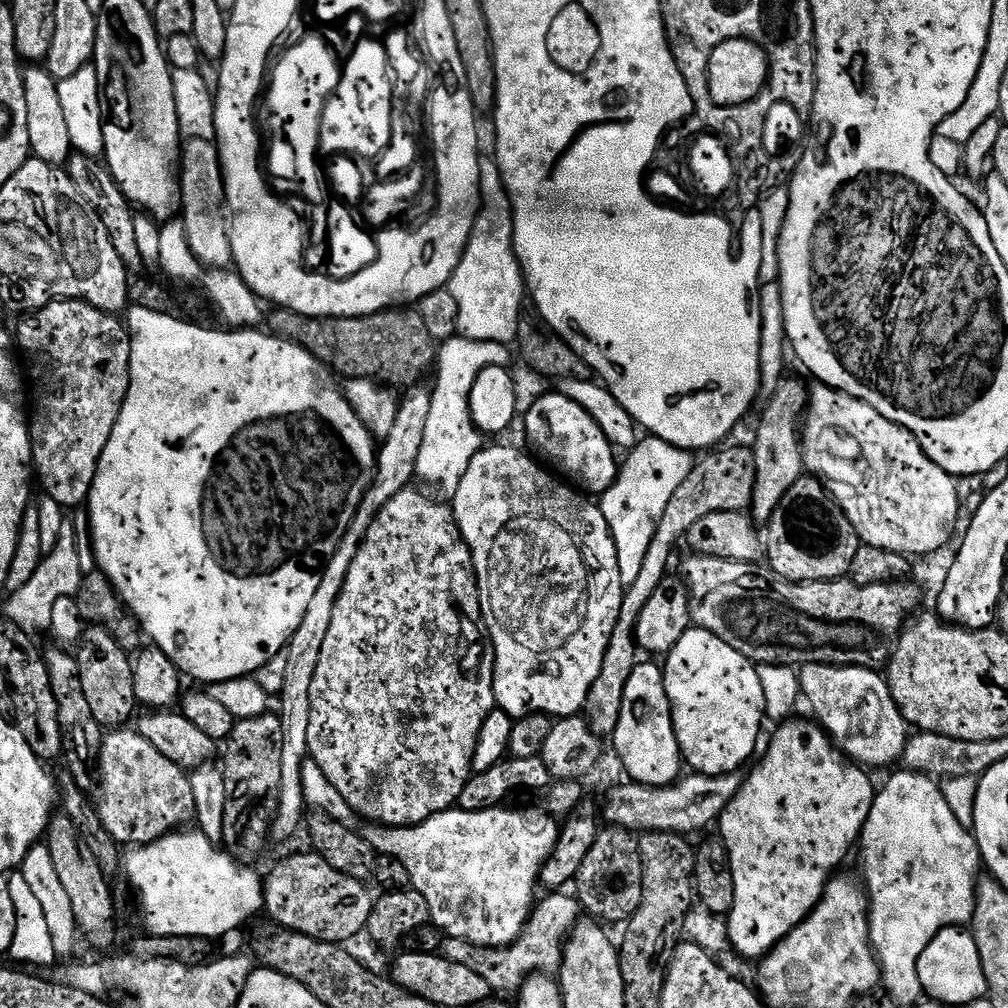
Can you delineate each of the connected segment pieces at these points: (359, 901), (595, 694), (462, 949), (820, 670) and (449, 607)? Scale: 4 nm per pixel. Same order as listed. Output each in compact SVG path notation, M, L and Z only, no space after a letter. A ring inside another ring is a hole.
M305 850L301 856L288 856L281 864L272 868L272 873L264 880L264 908L266 916L277 920L281 929L289 932L301 932L315 940L325 940L331 944L343 945L344 940L352 940L368 927L372 913L374 896L368 893L369 885L362 880L355 880L330 866L321 856L311 850Z
M720 446L693 463L690 478L674 490L674 498L666 502L666 510L656 522L656 533L650 542L650 550L646 550L646 559L642 562L642 570L638 579L624 589L622 606L618 614L618 622L612 631L610 646L606 646L606 658L602 658L602 670L598 670L598 678L594 678L594 686L590 686L586 719L592 727L592 733L601 738L615 737L616 727L622 718L622 694L626 694L626 682L630 682L630 674L634 674L638 663L636 647L636 623L638 614L642 614L642 606L650 602L654 590L669 575L668 562L676 543L687 537L690 526L706 518L706 514L719 512L742 512L752 503L754 494L754 454L751 447L728 448Z
M556 890L544 901L532 909L528 923L524 925L524 931L520 937L506 948L479 948L477 944L471 944L465 940L445 939L442 954L450 962L458 962L458 966L466 966L486 978L493 993L508 994L504 992L519 993L521 986L529 976L533 974L552 974L559 969L562 949L572 929L576 927L582 916L582 909L575 895L569 896L563 891Z
M805 664L799 669L798 675L803 699L806 704L808 700L812 707L811 715L839 745L845 756L869 769L884 768L895 760L897 763L903 757L904 748L910 739L910 725L898 710L887 679L879 671L871 668L851 668L848 664Z
M412 486L404 488L382 506L361 542L354 562L350 562L342 594L334 606L334 618L330 621L326 642L322 645L322 658L318 658L318 671L314 673L314 683L310 686L309 757L322 766L322 774L330 778L330 786L346 798L357 817L364 819L365 816L373 825L393 828L418 825L439 812L449 811L459 801L462 786L466 786L472 772L476 739L486 718L496 708L496 695L492 689L496 655L492 653L491 643L482 627L482 588L476 578L476 569L472 567L472 555L460 536L451 507L447 503L439 504L414 489Z

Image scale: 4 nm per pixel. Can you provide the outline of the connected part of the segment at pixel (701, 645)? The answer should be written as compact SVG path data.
M695 626L667 653L663 661L664 685L672 703L672 721L678 738L680 754L685 765L701 776L724 776L727 772L740 772L752 756L760 740L760 727L766 724L762 682L758 682L758 667L747 660L734 646L726 646L722 638Z

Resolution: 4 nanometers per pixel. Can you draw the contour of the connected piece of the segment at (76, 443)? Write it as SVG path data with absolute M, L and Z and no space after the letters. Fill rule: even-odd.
M54 300L52 303L48 304L44 308L38 308L32 311L29 311L27 315L23 317L24 320L21 322L20 325L17 326L16 332L14 328L14 340L15 343L18 345L18 352L20 348L20 352L22 355L24 355L24 364L26 367L28 367L28 376L26 372L26 380L28 383L28 380L30 383L32 383L32 412L30 408L30 431L32 433L32 462L34 465L34 472L35 475L38 477L38 484L41 484L44 489L42 489L43 495L49 496L50 498L54 498L54 502L58 502L61 506L61 508L65 510L71 510L71 508L76 508L85 503L87 501L88 496L92 492L92 483L94 482L94 478L96 477L96 471L98 470L98 462L102 458L102 454L106 450L106 442L110 442L110 434L114 434L114 426L118 422L118 414L122 410L122 406L124 405L124 399L126 398L126 394L128 393L128 387L130 386L130 342L132 339L128 336L128 330L127 327L123 323L120 324L115 315L111 312L103 312L102 310L98 310L94 306L90 306L88 303L86 303L85 300Z

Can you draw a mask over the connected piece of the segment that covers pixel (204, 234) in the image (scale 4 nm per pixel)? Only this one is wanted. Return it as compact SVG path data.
M184 140L180 149L178 175L180 212L190 250L202 265L227 269L232 264L232 243L228 237L230 220L226 215L219 148L211 140Z

